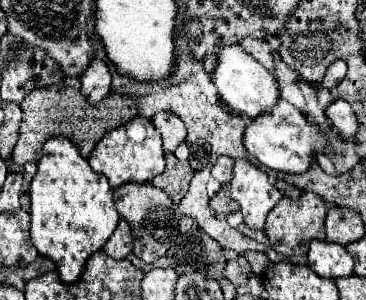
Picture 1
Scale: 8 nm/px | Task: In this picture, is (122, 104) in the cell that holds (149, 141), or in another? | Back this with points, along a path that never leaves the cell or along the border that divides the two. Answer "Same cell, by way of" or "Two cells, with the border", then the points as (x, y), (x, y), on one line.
Two cells, with the border (88, 158), (97, 146), (97, 143), (103, 138), (103, 135), (121, 125), (130, 123), (138, 116)

